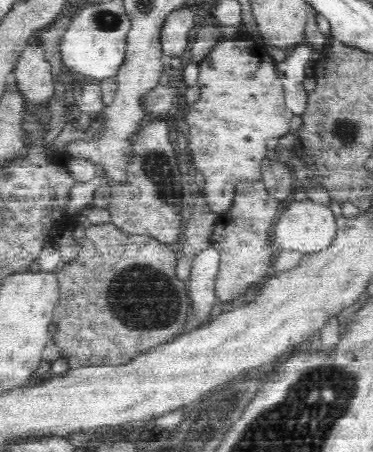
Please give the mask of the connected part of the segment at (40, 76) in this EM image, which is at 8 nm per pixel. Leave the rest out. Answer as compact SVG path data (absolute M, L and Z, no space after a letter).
M37 35L32 36L30 44L20 55L16 68L17 88L25 101L25 108L48 106L54 96L54 78L51 64L45 56L45 49L37 42Z

